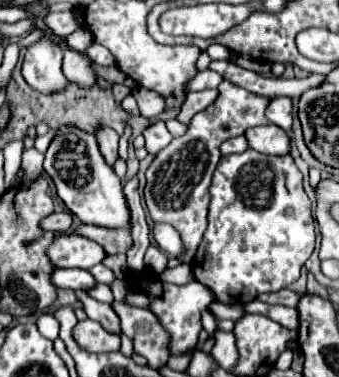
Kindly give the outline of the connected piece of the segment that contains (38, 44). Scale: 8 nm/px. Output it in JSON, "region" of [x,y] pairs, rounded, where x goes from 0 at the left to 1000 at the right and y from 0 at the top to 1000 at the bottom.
{"region":[[[133,77],[127,93],[80,125],[80,146],[68,162],[74,215],[121,247],[186,241],[198,210],[180,188],[180,151],[180,125],[150,103],[150,88]]]}

